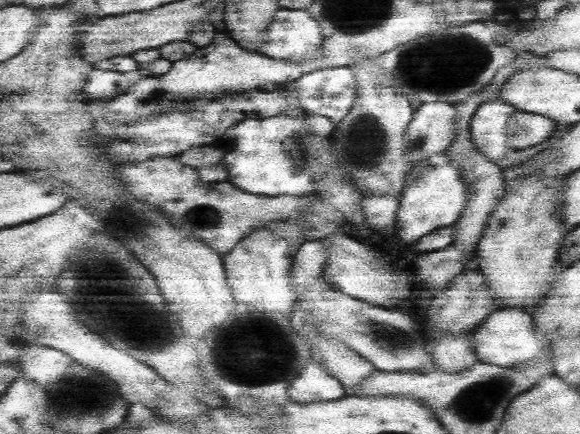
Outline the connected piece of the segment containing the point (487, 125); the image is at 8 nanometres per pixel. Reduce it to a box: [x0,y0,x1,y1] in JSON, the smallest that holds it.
[471,101,518,161]

